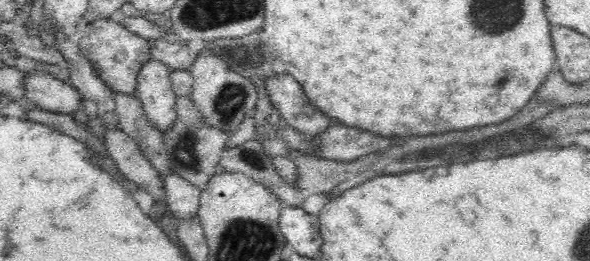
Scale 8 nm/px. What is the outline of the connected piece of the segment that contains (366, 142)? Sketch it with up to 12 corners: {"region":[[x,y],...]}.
{"region":[[333,123],[311,137],[315,157],[350,162],[395,145]]}

